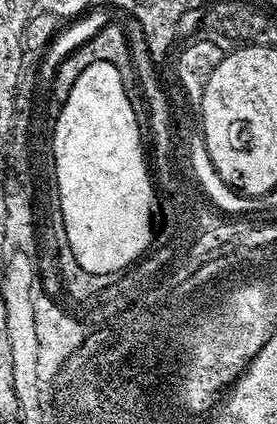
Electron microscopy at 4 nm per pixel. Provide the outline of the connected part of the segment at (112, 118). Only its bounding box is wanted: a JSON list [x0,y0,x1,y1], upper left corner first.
[58,63,154,274]

